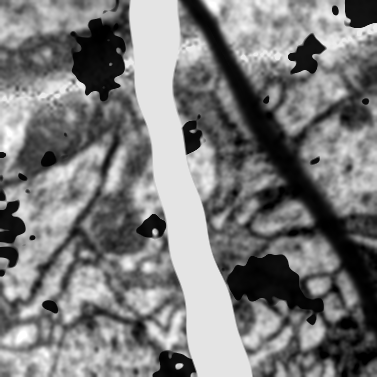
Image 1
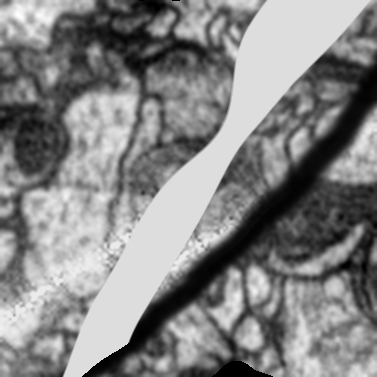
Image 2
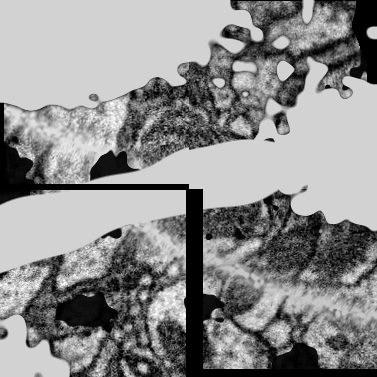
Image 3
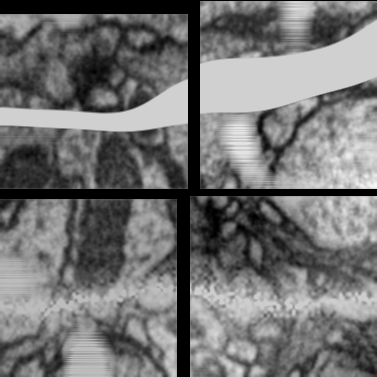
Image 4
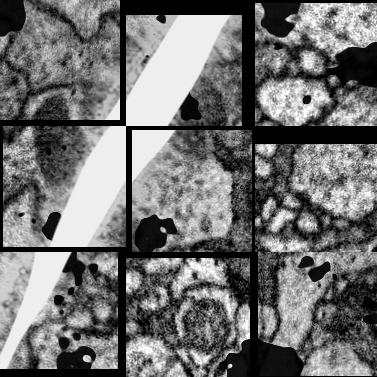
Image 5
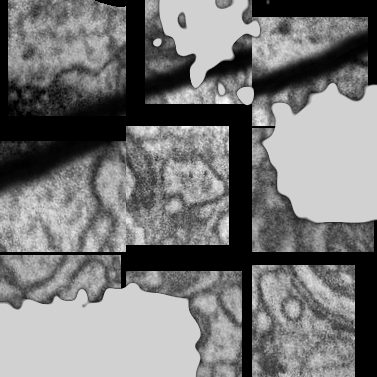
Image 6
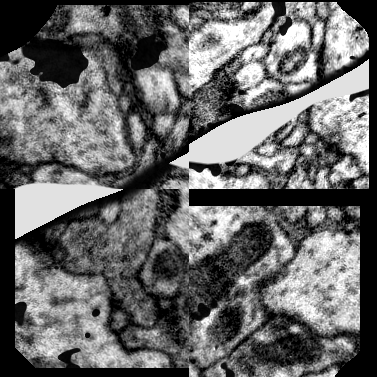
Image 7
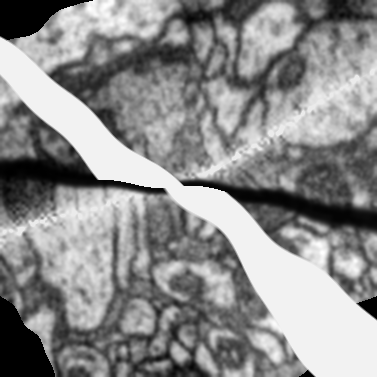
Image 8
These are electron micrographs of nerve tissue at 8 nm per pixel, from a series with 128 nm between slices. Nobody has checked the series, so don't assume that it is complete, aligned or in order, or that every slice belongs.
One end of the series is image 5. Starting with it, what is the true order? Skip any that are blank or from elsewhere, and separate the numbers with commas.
5, 7, 4, 1, 6, 8, 2, 3

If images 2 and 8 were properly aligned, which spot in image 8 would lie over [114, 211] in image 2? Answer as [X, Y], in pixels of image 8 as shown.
[119, 228]

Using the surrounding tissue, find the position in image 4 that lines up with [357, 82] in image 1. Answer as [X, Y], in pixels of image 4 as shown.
[346, 94]

